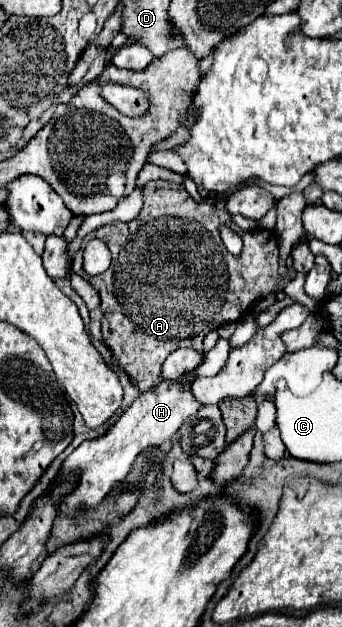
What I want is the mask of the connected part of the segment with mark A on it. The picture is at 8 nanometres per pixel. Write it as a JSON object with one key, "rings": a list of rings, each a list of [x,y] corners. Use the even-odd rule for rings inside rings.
{"rings":[[[153,180],[145,184],[143,192],[145,206],[133,222],[111,222],[89,232],[83,238],[81,248],[73,258],[73,272],[99,290],[103,310],[103,340],[113,352],[113,362],[123,368],[131,380],[135,380],[141,392],[147,392],[161,382],[161,364],[173,350],[183,346],[201,352],[203,338],[211,332],[211,326],[219,328],[221,324],[237,322],[245,314],[245,310],[249,310],[249,306],[257,302],[257,298],[283,290],[287,280],[291,278],[279,274],[279,246],[275,232],[263,228],[245,232],[233,224],[227,210],[193,200],[187,190],[175,182]],[[221,224],[233,228],[243,238],[243,254],[239,258],[231,256],[225,250],[219,236]],[[93,238],[103,240],[111,250],[111,266],[107,268],[107,272],[97,276],[89,276],[83,270],[83,250]]]}

